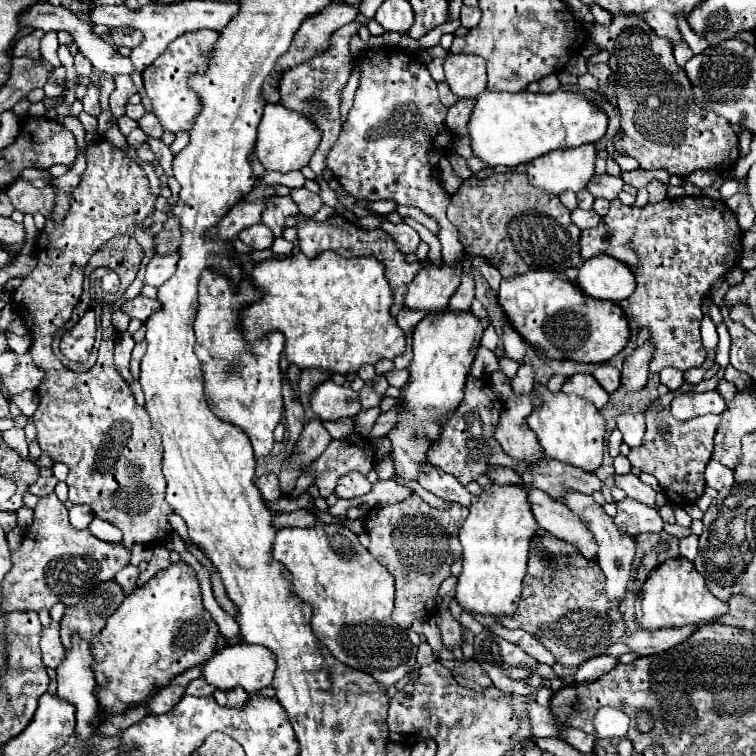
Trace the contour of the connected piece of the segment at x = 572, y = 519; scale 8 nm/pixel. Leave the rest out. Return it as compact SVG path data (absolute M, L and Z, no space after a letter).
M529 488L529 498L533 516L543 530L577 546L587 560L597 562L597 540L593 540L589 528L581 524L581 520L577 520L577 516L573 516L565 504L549 500L549 496L537 488Z

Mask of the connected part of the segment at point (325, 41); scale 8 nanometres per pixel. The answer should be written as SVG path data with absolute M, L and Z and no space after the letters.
M331 2L327 8L321 10L321 14L305 20L305 24L301 24L297 34L293 36L293 44L289 46L289 52L281 56L281 60L277 60L277 68L281 68L281 76L285 76L289 68L303 64L303 60L313 60L317 52L325 52L325 48L329 48L329 36L335 32L335 28L353 22L355 16L357 10L351 4Z

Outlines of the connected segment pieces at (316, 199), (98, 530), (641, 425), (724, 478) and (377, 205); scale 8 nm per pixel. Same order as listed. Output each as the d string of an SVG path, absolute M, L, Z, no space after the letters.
M299 188L299 190L293 190L291 192L291 198L297 202L299 206L299 212L305 214L305 216L313 216L321 206L323 206L323 200L319 194L313 194L305 188Z
M97 516L89 524L89 530L93 532L93 536L101 536L101 540L105 540L105 542L119 542L123 538L123 534L117 526L113 526L111 522L97 518Z
M625 412L619 414L617 418L617 428L623 434L623 440L629 444L629 448L637 448L643 442L643 434L645 434L645 416L641 412L633 414L633 412Z
M711 460L707 464L707 470L705 470L705 482L707 482L707 486L711 486L715 490L729 488L733 484L733 470L729 470L723 464L717 464L715 460Z
M392 200L374 201L369 202L366 206L366 209L383 216L396 211L397 204L395 204L395 202Z

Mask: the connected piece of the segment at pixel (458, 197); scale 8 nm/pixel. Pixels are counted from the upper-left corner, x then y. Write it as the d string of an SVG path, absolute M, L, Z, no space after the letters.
M495 172L483 180L471 176L461 184L461 188L451 196L447 208L449 222L459 230L459 242L467 256L479 256L501 272L503 278L513 278L529 270L567 270L581 262L579 256L579 234L581 230L573 224L571 212L559 202L557 196L551 196L547 204L535 202L535 188L529 184L525 174Z

